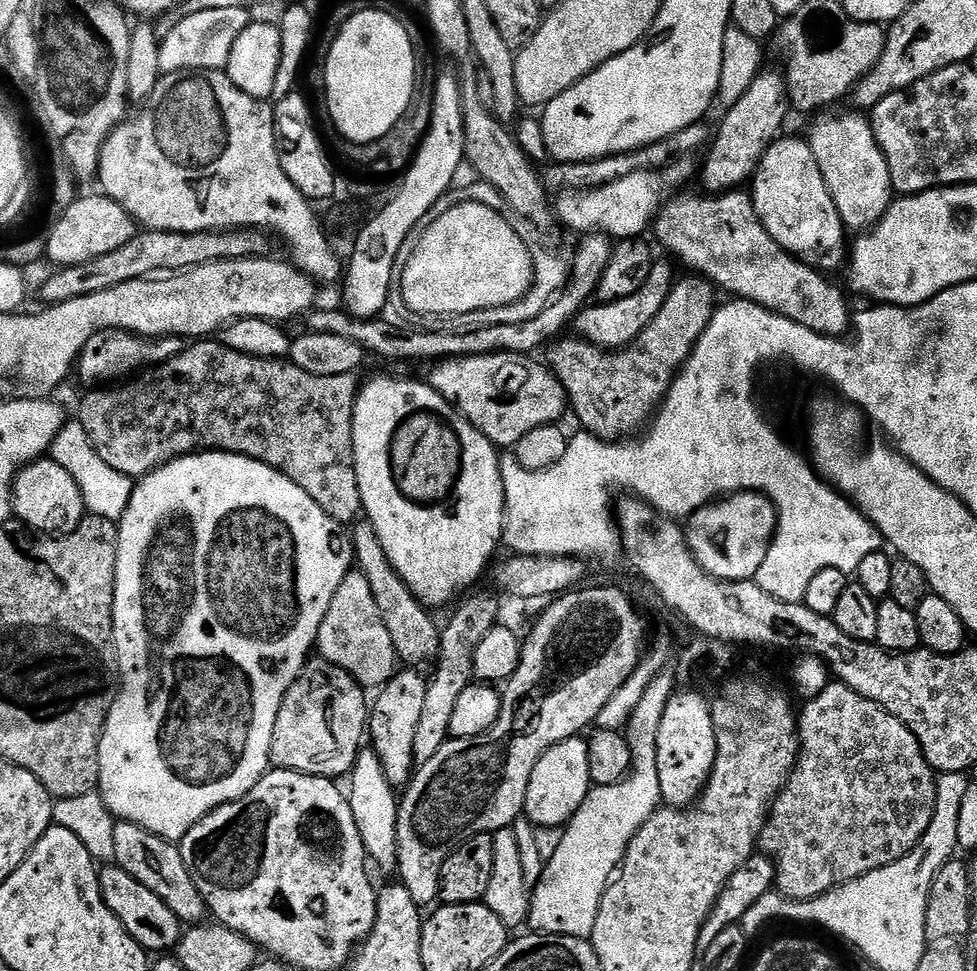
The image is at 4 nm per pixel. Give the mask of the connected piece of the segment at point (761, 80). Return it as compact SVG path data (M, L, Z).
M760 71L750 90L746 90L746 94L723 113L720 129L715 129L706 149L708 157L704 160L704 169L698 172L705 193L723 194L743 189L751 181L768 147L781 135L780 127L790 113L788 85L784 83L783 71L768 71Z

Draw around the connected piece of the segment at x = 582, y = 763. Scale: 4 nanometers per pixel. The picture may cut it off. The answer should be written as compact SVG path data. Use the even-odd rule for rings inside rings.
M572 736L558 742L553 748L546 750L542 758L538 758L538 766L534 766L534 774L530 774L530 786L526 786L523 815L537 828L564 828L582 806L592 787L587 739Z

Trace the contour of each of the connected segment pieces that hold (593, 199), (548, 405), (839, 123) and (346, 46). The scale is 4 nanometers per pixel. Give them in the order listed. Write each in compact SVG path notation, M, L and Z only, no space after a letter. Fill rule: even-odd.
M681 158L673 160L663 169L662 175L659 171L635 172L626 178L618 178L618 182L610 182L610 186L591 188L588 192L570 190L555 193L554 215L567 231L569 228L579 234L603 234L613 241L643 237L644 231L653 227L656 213L660 211L665 199L664 180L668 184L684 184L691 176L693 179L692 162L691 159ZM660 176L664 176L664 180Z
M491 352L485 356L454 356L429 368L426 383L500 450L511 449L538 426L557 423L564 408L566 412L563 386L531 355Z
M828 110L817 115L806 139L814 154L814 162L818 162L818 170L822 170L822 178L826 178L826 190L830 190L834 206L838 206L845 229L852 231L853 228L853 233L860 234L874 227L892 204L894 193L890 170L872 133L869 117L856 110L836 111Z
M370 6L365 12L359 12L349 18L340 28L336 40L328 49L328 58L324 62L322 69L324 75L324 96L328 99L328 116L332 119L332 124L349 140L349 145L372 144L376 140L382 140L385 136L389 136L394 130L394 126L402 118L402 114L406 114L406 110L412 106L412 95L416 89L416 51L410 42L410 34L406 34L403 19L398 15L391 16L388 12L379 12L376 6Z

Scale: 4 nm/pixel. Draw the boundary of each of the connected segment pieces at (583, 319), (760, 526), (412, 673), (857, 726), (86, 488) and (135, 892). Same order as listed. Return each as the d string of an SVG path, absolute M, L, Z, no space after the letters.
M657 259L653 263L646 282L642 282L640 289L635 294L630 294L630 298L618 298L618 302L609 304L596 302L585 307L583 312L579 312L574 321L575 335L587 340L590 344L595 344L597 348L605 350L624 348L626 345L634 343L642 334L642 330L646 330L646 326L650 326L650 322L654 322L654 314L658 314L658 310L662 310L666 298L672 293L674 275L672 276L671 266L667 264L669 261L664 260Z
M734 492L699 508L686 520L686 539L703 572L718 580L751 580L766 558L776 532L776 511L761 492Z
M408 666L397 671L379 689L380 692L370 704L368 726L366 729L370 747L378 754L378 762L382 762L382 770L389 783L396 790L403 789L414 775L417 765L414 758L414 733L422 714L422 705L426 699L428 681L425 673L415 667Z
M839 682L828 683L817 696L803 701L804 709L801 707L798 712L798 739L800 742L800 754L796 757L796 765L792 767L792 773L788 775L788 781L784 784L784 789L776 795L775 800L770 805L768 819L764 822L764 828L760 832L758 848L763 855L771 860L776 868L775 887L780 895L787 896L789 900L817 900L819 896L827 896L833 888L862 878L882 866L890 866L898 862L926 834L930 826L930 818L934 818L936 813L936 777L937 773L928 764L928 759L922 754L922 746L918 738L894 714L890 714L880 704L870 702L862 698L850 686Z
M78 422L65 423L63 430L54 438L50 449L50 458L58 462L58 466L72 475L78 482L78 490L82 490L85 509L98 518L110 518L120 521L126 514L126 506L130 506L130 498L134 487L133 477L118 474L114 466L106 466L102 458L98 458L98 450L90 442L86 430Z
M104 866L99 869L99 874L100 889L106 906L112 911L114 918L122 922L134 942L138 942L149 954L164 954L167 953L164 952L167 948L168 951L175 949L182 935L182 925L174 910L170 910L170 906L166 906L166 902L162 902L158 894L154 894L147 886L142 886L138 878L130 878L130 874L126 874L126 870L121 868Z

